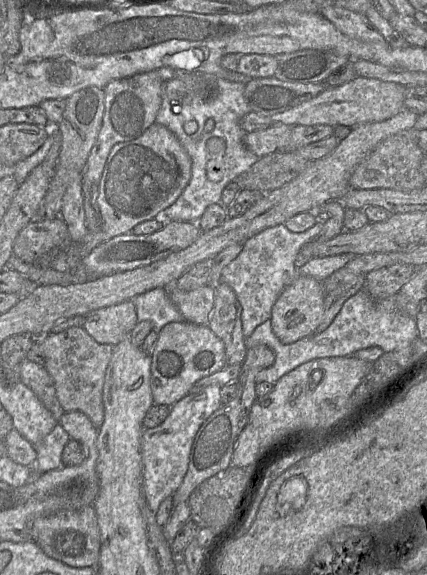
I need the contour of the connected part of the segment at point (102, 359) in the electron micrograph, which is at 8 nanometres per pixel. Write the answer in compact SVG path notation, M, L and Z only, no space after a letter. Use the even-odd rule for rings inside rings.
M82 327L65 331L40 340L44 354L44 367L52 377L57 398L64 411L84 413L99 429L104 421L103 386L105 373L112 357L114 346L99 344Z

